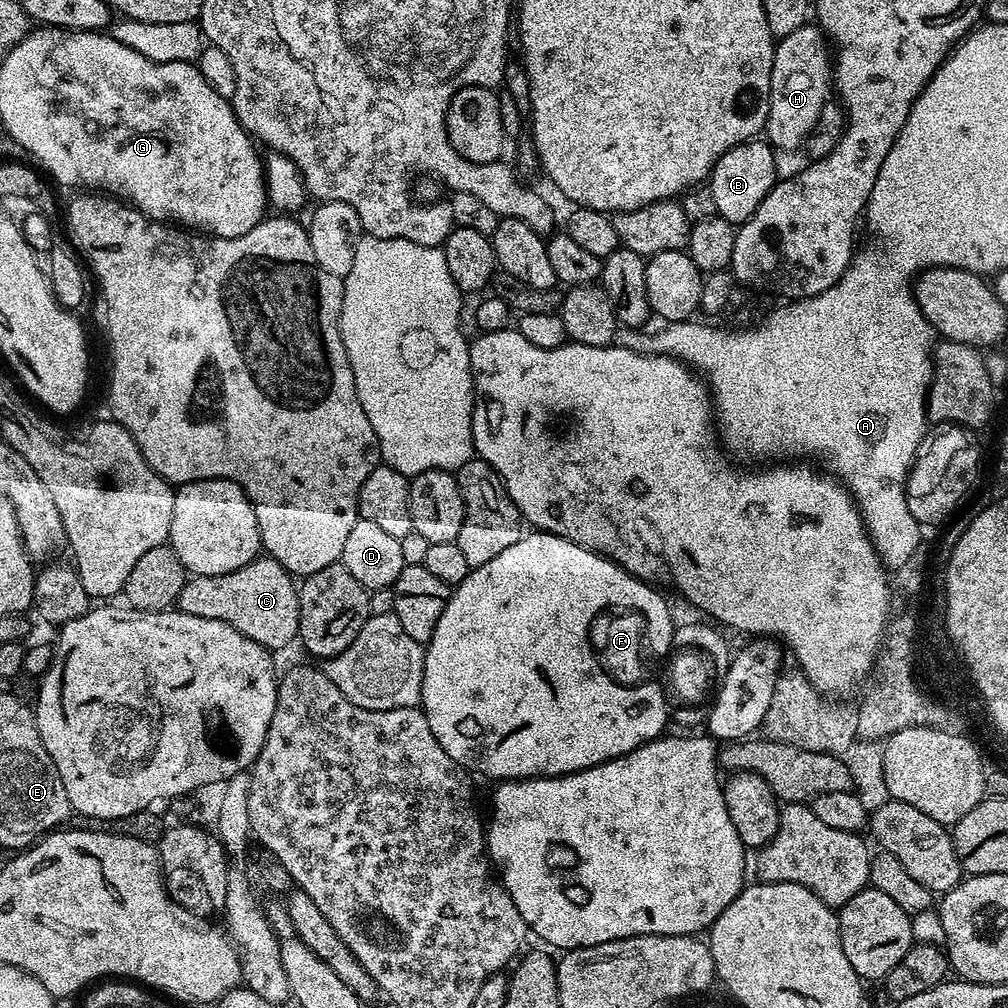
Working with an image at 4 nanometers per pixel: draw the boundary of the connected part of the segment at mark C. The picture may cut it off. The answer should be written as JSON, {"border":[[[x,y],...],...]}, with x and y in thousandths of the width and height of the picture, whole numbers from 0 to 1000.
{"border":[[[265,550],[255,552],[236,565],[228,565],[228,569],[190,571],[184,574],[181,589],[176,593],[174,602],[185,609],[192,609],[192,613],[212,613],[216,617],[224,617],[224,621],[232,621],[236,629],[244,629],[244,633],[267,645],[284,642],[298,629],[298,588],[295,576],[290,568],[285,567],[275,556]]]}

